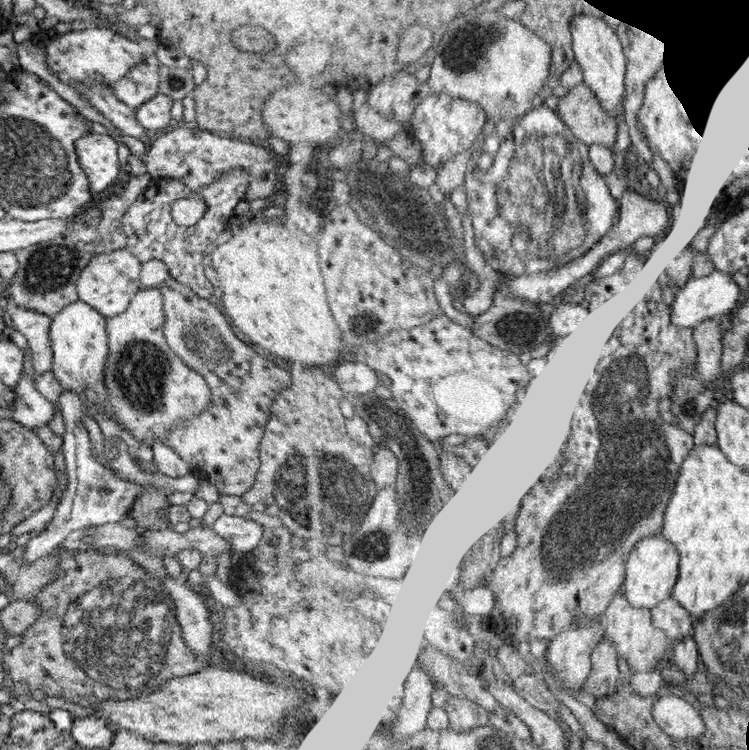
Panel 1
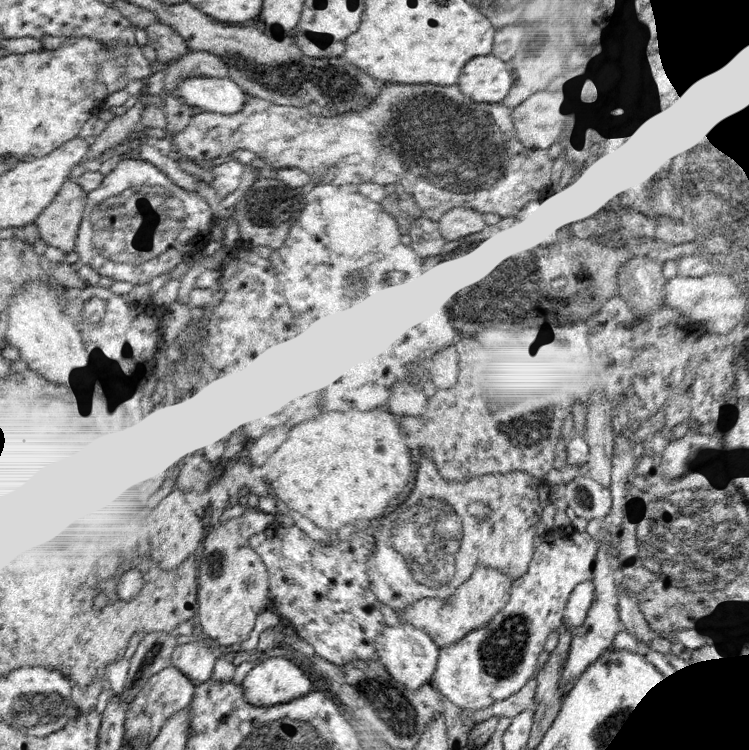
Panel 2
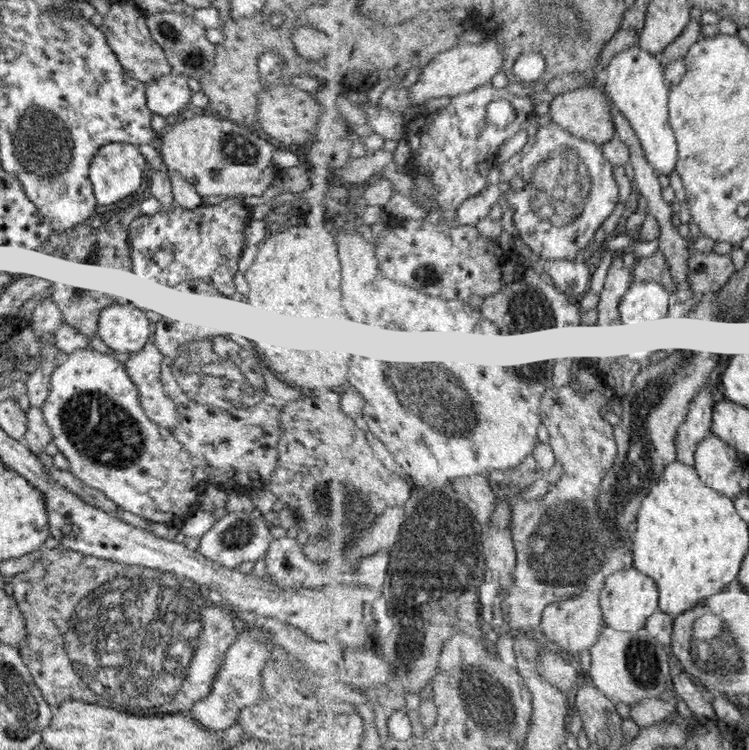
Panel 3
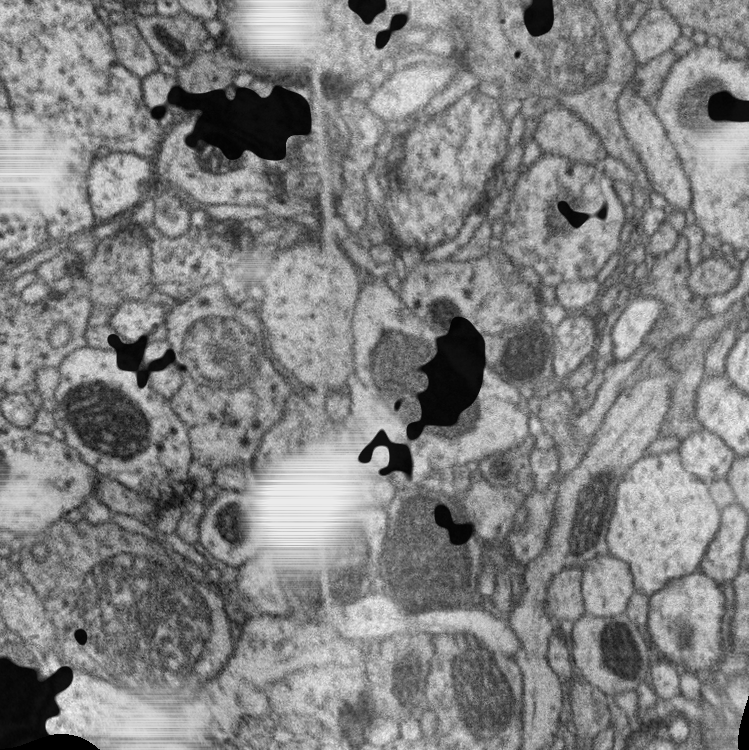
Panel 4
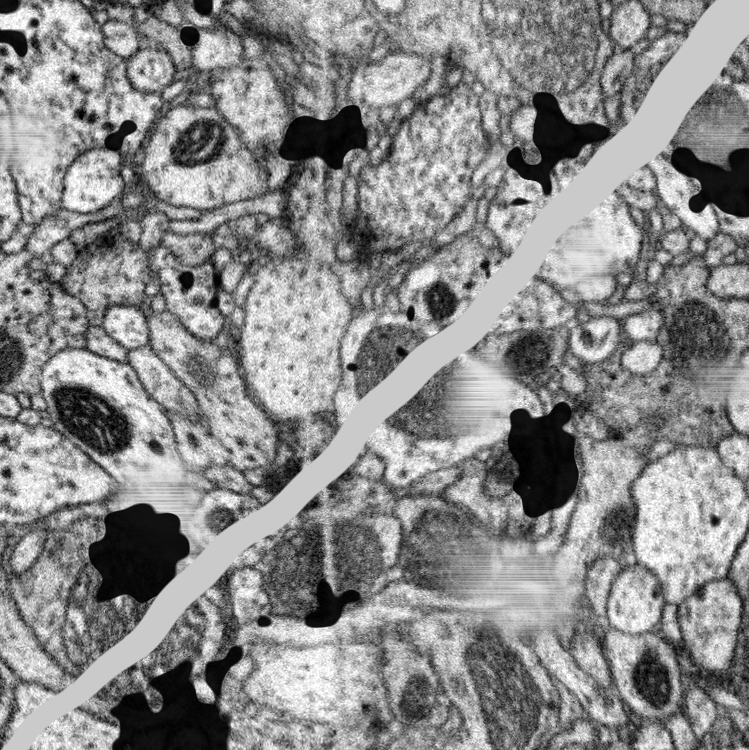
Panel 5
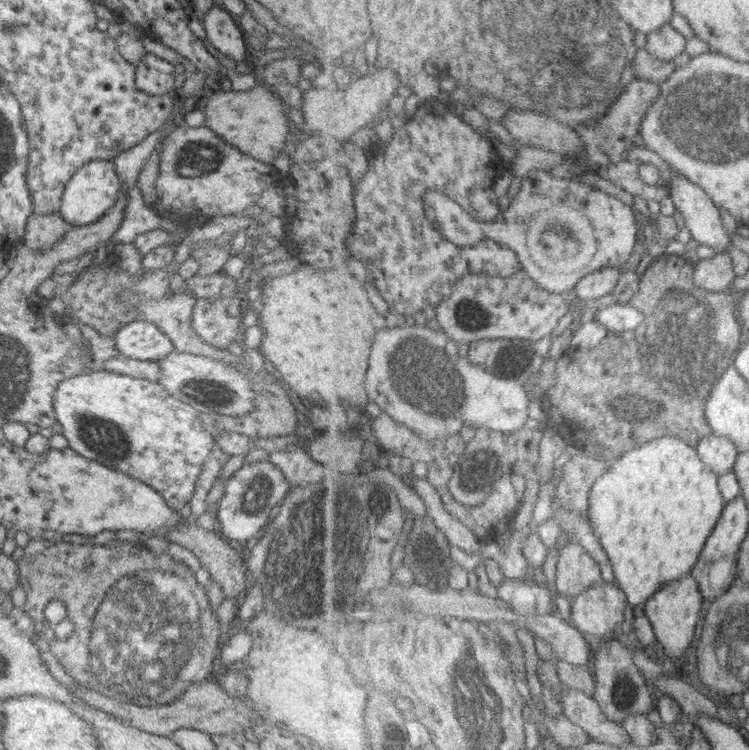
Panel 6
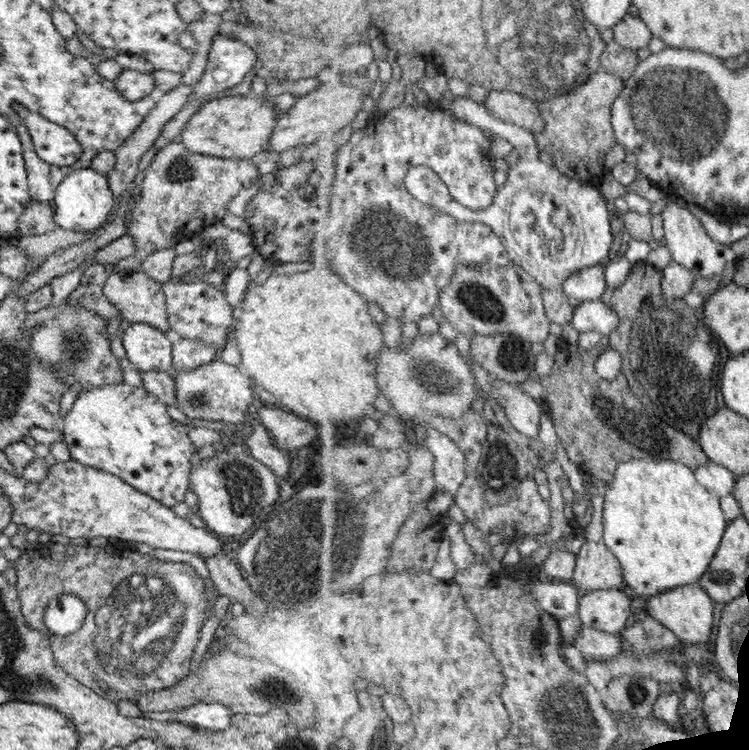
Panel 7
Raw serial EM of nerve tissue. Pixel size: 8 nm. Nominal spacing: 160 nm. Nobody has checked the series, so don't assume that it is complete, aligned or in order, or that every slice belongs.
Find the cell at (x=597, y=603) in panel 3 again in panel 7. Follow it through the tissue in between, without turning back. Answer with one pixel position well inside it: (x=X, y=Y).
(x=597, y=569)

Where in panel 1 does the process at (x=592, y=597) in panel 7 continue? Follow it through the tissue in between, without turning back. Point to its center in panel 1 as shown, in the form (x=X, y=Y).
(x=654, y=569)

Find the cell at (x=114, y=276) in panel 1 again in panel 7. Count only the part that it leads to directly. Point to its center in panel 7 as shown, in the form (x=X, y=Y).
(x=147, y=349)

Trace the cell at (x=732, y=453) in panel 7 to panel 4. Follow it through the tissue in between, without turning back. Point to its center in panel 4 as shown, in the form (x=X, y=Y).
(x=738, y=418)

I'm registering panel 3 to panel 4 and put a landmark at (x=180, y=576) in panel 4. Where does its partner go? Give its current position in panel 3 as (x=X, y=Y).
(x=181, y=585)

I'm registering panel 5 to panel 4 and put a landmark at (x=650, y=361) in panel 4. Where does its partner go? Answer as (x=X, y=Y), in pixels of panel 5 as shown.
(x=683, y=357)

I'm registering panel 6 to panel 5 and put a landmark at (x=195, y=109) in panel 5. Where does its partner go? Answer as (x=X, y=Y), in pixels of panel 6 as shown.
(x=207, y=124)

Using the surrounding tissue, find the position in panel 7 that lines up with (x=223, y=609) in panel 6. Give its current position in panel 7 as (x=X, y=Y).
(x=217, y=598)

